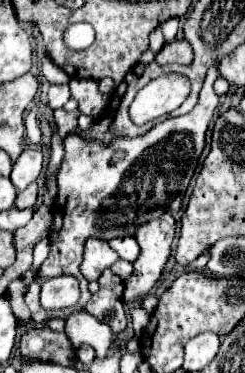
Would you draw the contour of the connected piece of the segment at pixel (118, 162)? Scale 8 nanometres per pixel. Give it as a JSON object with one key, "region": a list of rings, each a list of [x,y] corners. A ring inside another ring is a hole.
{"region":[[[211,66],[207,72],[207,78],[203,82],[203,90],[199,96],[197,106],[177,118],[167,118],[165,122],[155,124],[147,134],[137,136],[137,138],[117,138],[109,146],[101,146],[101,142],[85,142],[83,138],[77,136],[67,136],[65,138],[65,158],[59,168],[59,194],[53,206],[53,228],[49,234],[51,242],[51,254],[49,258],[41,264],[41,278],[49,278],[49,274],[73,274],[81,282],[81,302],[75,308],[65,308],[61,310],[41,310],[37,302],[37,294],[41,286],[29,286],[29,292],[25,296],[27,306],[31,310],[33,322],[35,324],[45,324],[51,318],[66,318],[73,311],[83,312],[91,294],[87,290],[87,280],[83,278],[79,266],[83,262],[83,246],[87,238],[99,238],[99,240],[111,240],[111,238],[125,238],[125,236],[135,236],[137,228],[147,224],[149,220],[161,218],[165,212],[179,212],[183,194],[189,186],[189,180],[197,168],[199,156],[205,148],[205,132],[207,126],[213,118],[213,112],[219,104],[219,96],[213,90],[213,82],[219,76],[217,66]]]}

